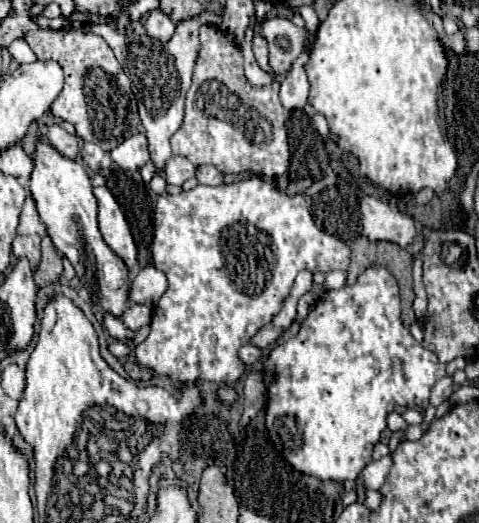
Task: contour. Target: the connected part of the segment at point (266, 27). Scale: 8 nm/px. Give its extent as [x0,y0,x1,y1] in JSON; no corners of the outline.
[262,17,306,75]

